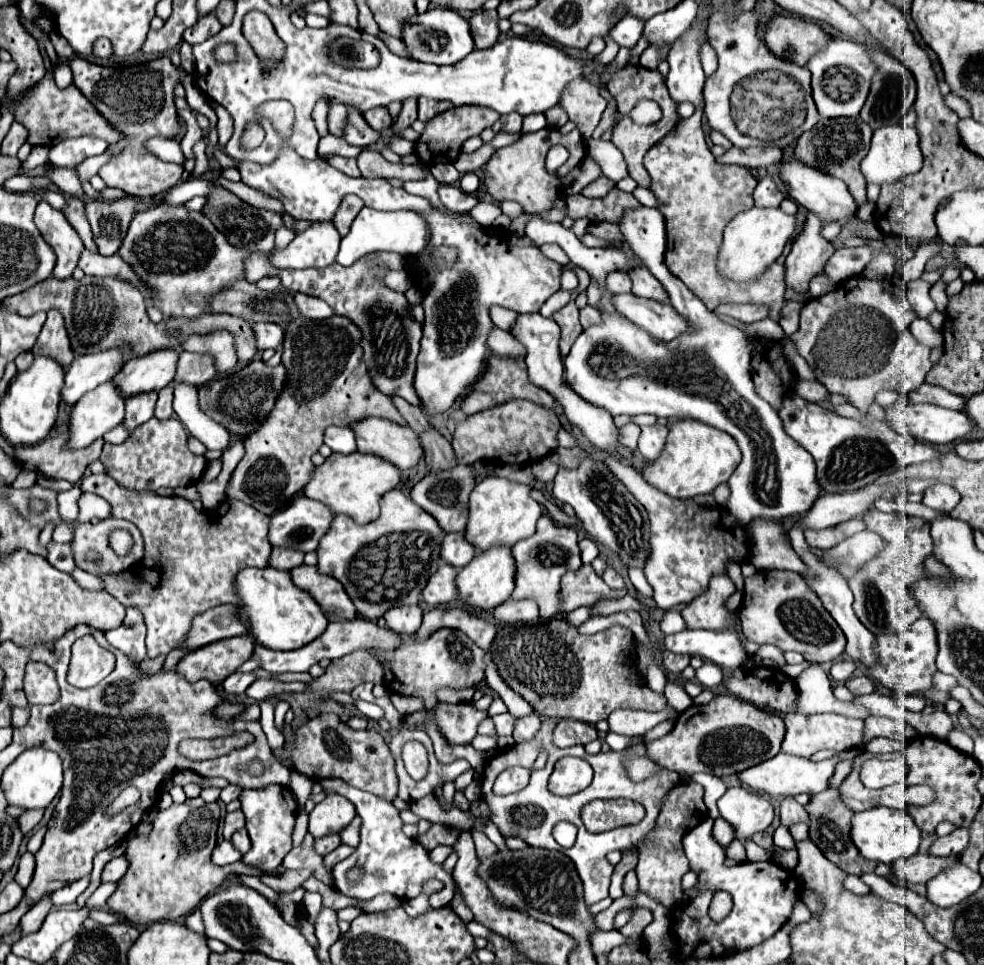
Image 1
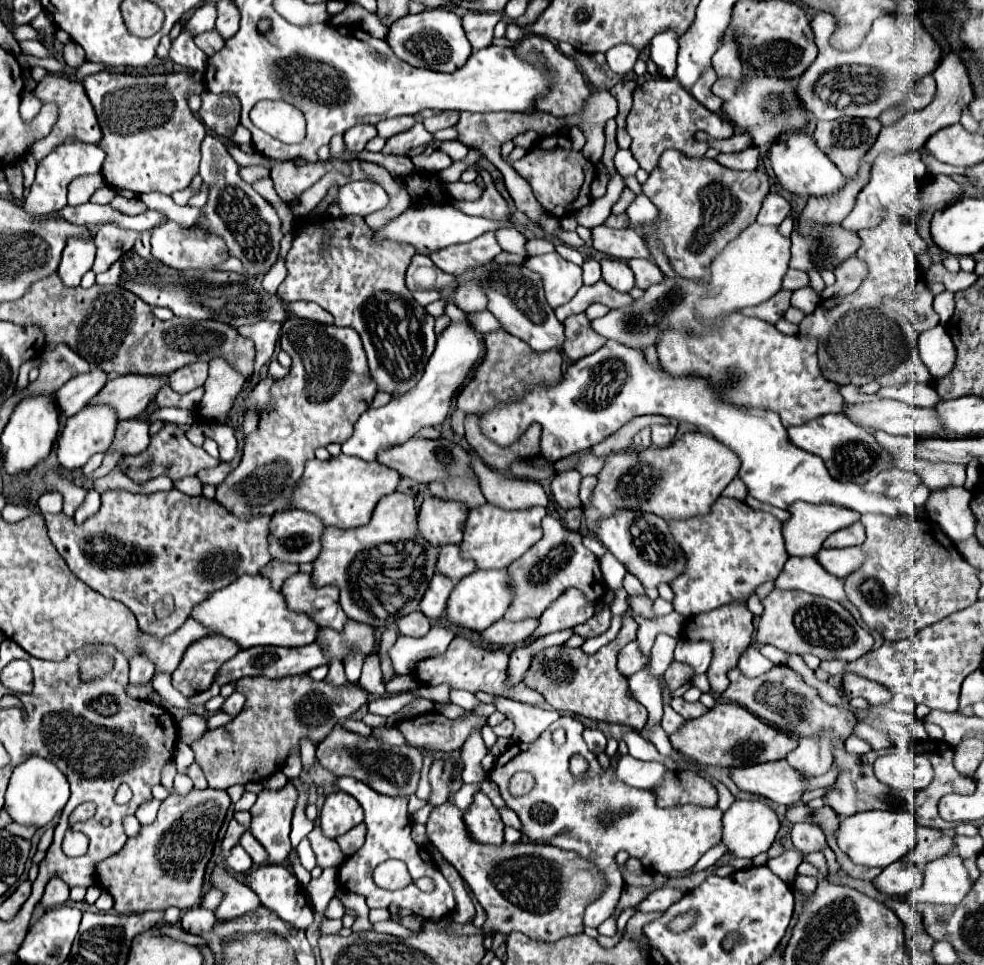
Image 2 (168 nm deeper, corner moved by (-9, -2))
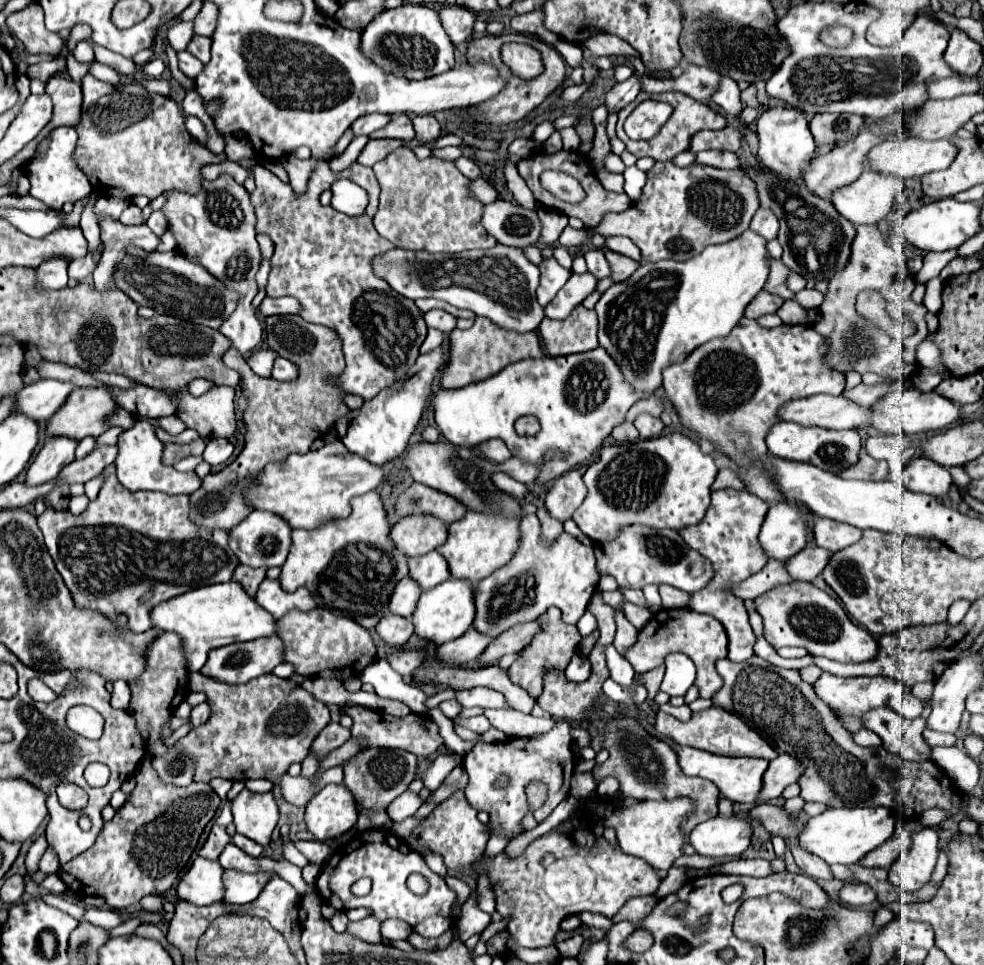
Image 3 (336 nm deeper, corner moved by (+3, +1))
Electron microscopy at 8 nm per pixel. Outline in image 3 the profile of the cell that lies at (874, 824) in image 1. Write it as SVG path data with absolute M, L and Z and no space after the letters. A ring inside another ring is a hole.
M884 806L830 808L808 820L804 832L798 836L798 844L828 864L856 864L860 858L876 850L876 846L882 846L894 834L894 824L894 814Z

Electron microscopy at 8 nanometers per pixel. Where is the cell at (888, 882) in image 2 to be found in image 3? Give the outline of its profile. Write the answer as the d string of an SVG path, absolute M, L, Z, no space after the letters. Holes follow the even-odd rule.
M848 882L842 890L840 890L840 904L844 902L844 906L864 906L864 904L874 904L876 902L876 892L870 886L864 884L856 884L856 882Z

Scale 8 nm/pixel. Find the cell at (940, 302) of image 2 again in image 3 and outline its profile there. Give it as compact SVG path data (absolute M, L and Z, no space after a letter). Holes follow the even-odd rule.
M932 278L926 282L926 294L924 294L924 306L928 312L938 312L942 306L942 278Z

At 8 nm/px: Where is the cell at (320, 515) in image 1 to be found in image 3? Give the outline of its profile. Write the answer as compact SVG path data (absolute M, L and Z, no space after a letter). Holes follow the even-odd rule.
M254 510L246 520L242 520L238 526L234 526L230 530L230 546L236 552L240 564L258 568L258 566L282 566L288 558L290 546L292 546L292 528L288 526L288 522L284 518L280 518L278 514L272 512L264 512L264 510Z

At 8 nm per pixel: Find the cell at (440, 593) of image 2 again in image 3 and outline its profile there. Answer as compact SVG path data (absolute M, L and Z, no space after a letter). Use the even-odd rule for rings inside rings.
M402 578L390 598L390 612L400 614L404 618L412 618L412 610L416 608L416 598L420 598L422 590L420 586L416 586L416 582L412 582L412 578Z

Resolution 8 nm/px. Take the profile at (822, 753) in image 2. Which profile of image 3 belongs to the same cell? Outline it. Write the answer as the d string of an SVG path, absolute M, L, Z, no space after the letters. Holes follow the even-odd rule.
M780 754L776 760L770 762L764 774L764 790L760 794L760 800L778 798L788 784L798 782L802 772L804 772L804 766L800 766L800 762L792 758L792 754Z

